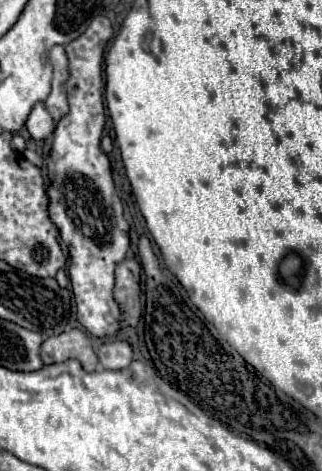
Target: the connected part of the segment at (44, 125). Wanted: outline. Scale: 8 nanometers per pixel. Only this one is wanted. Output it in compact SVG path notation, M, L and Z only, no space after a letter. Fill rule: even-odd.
M37 102L33 106L33 110L31 110L25 126L27 126L31 138L35 138L35 140L45 140L55 130L55 122L49 116L49 112L47 112L47 108L45 108L43 102Z

